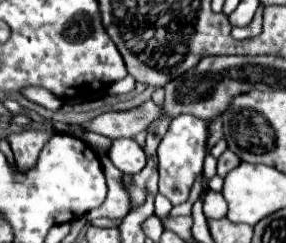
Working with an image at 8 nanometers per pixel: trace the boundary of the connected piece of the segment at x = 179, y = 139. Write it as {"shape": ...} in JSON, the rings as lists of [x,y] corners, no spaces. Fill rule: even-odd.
{"shape":[[[179,115],[171,121],[165,137],[159,143],[159,193],[165,195],[173,205],[181,205],[189,199],[191,185],[195,177],[203,171],[205,159],[205,141],[207,141],[207,121],[199,121],[197,117]]]}

